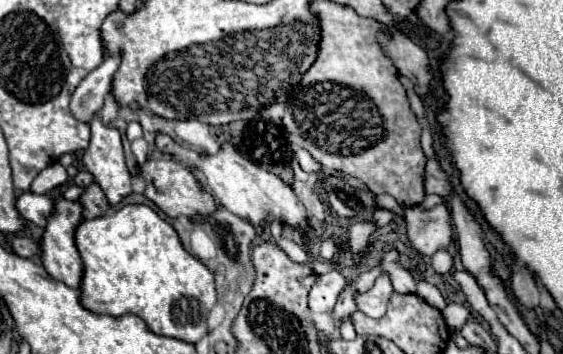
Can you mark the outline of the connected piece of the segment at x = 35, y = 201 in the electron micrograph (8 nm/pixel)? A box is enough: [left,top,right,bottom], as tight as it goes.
[16,192,56,228]

